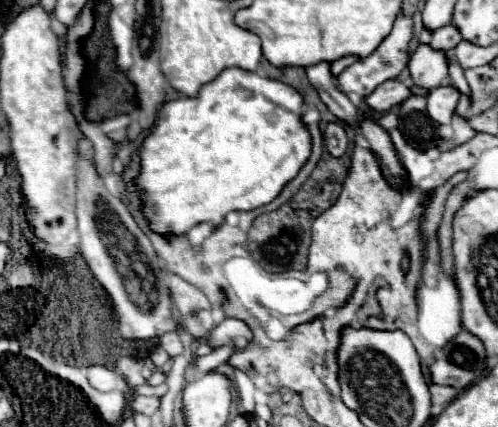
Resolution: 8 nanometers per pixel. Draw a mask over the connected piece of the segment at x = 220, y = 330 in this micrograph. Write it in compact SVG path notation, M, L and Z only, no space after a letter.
M226 317L224 321L216 323L214 329L206 335L206 345L210 345L212 349L218 349L218 347L224 347L236 339L250 341L252 329L246 321L242 321L238 317Z

